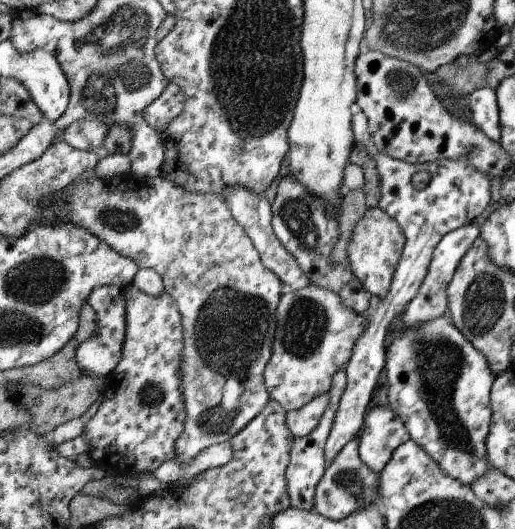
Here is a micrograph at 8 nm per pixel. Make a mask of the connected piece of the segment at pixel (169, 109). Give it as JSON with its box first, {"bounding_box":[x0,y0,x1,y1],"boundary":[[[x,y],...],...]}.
{"bounding_box":[144,81,185,134],"boundary":[[[170,81],[167,91],[146,109],[144,118],[148,125],[155,130],[159,130],[161,134],[166,133],[176,117],[183,112],[184,102],[185,97],[182,89],[176,83]]]}

